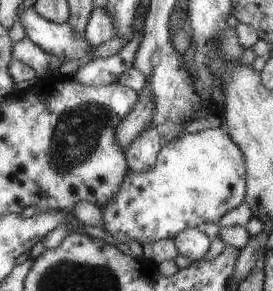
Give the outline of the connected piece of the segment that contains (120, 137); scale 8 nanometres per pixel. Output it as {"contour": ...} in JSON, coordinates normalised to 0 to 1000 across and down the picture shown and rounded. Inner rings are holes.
{"contour":[[[520,296],[505,309],[502,354],[491,357],[487,381],[432,426],[432,447],[418,454],[418,488],[432,495],[432,509],[462,515],[469,495],[553,430],[557,399],[564,399],[564,351],[542,296]]]}

